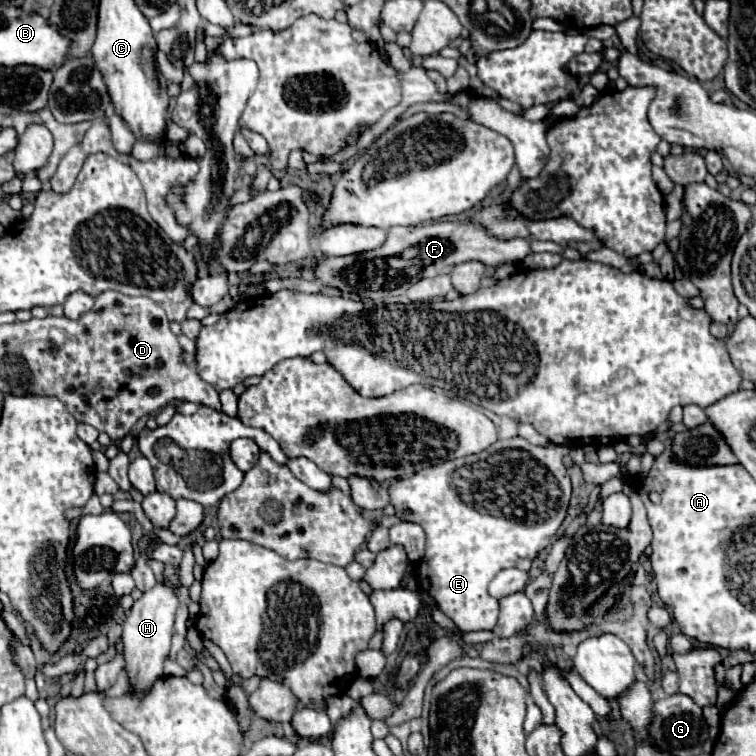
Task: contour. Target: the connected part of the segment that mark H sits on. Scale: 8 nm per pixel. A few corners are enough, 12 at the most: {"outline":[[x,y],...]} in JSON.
{"outline":[[178,568],[124,622],[130,690],[164,676],[180,600]]}

